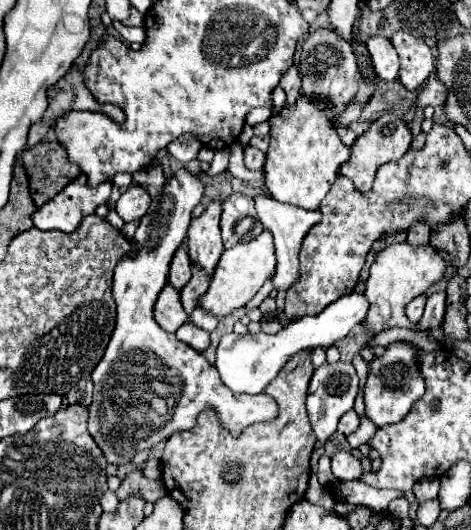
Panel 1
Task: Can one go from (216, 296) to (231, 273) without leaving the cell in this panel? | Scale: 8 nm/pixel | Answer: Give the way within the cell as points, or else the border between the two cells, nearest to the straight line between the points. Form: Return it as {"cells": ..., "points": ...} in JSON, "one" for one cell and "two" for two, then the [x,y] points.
{"cells":"one","points":[[227,286]]}

